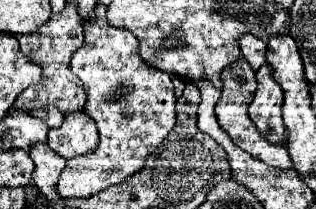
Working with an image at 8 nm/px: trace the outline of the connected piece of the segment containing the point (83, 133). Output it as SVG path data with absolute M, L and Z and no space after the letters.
M83 111L67 113L59 129L49 129L47 141L47 145L63 159L73 159L77 155L95 151L97 143L99 143L97 125Z

